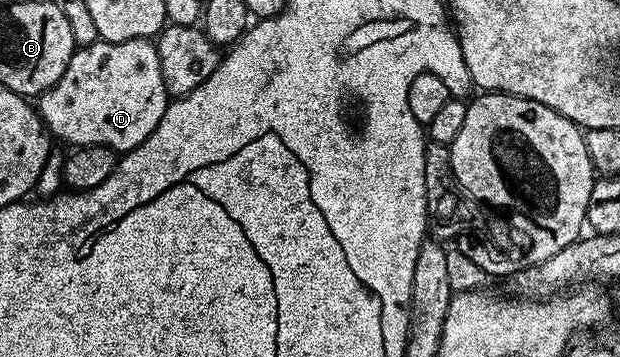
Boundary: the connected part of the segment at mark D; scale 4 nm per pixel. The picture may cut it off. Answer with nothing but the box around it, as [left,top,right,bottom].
[36,39,168,153]

